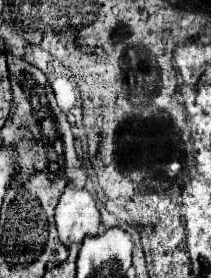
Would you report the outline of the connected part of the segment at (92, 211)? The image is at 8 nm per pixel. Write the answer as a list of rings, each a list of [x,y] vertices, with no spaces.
[[[66,187],[56,205],[56,227],[66,247],[82,243],[86,235],[98,235],[100,211],[96,199],[86,189]]]

